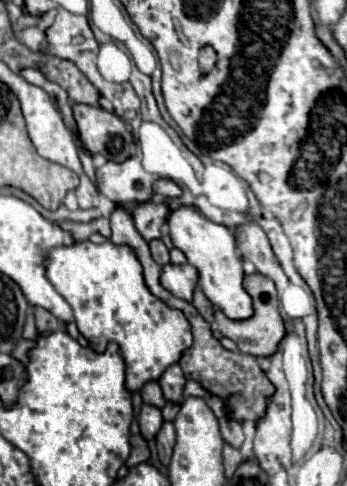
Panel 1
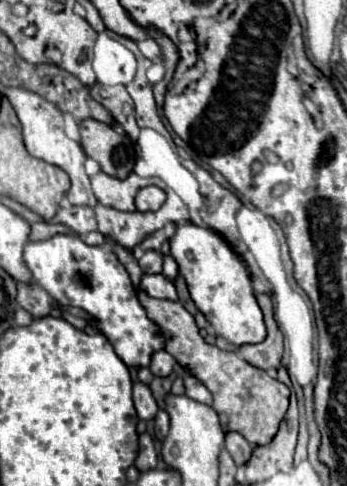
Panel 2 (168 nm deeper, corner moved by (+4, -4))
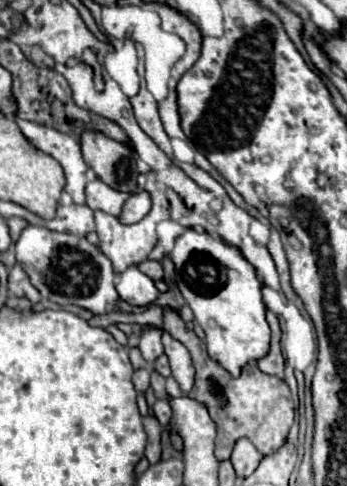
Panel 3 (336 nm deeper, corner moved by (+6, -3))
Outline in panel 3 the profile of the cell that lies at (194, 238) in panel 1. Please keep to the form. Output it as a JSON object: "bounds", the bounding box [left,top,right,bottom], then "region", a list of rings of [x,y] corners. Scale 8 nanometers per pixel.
{"bounds":[171,229,269,377],"region":[[[185,229],[183,235],[177,237],[175,247],[171,251],[171,259],[175,263],[175,281],[185,297],[187,305],[195,313],[195,321],[205,331],[205,343],[211,359],[215,359],[221,367],[225,367],[233,377],[241,373],[241,367],[251,359],[261,359],[269,351],[269,325],[265,321],[265,303],[261,299],[261,281],[253,269],[253,265],[243,257],[243,253],[227,245],[221,239],[211,237],[209,233],[199,233],[195,229]]]}

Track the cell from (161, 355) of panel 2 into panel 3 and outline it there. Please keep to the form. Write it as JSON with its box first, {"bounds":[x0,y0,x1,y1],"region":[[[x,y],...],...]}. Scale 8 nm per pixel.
{"bounds":[139,329,165,363],"region":[[[151,329],[151,331],[145,331],[141,335],[139,351],[141,351],[141,355],[145,357],[147,363],[155,363],[155,359],[165,353],[163,343],[161,343],[161,333],[163,333],[161,329]]]}

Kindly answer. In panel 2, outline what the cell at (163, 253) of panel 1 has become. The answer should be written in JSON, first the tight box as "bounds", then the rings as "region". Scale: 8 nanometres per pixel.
{"bounds":[139,252,163,274],"region":[[[145,252],[141,258],[139,258],[139,266],[143,270],[143,274],[161,274],[161,268],[163,268],[163,254],[161,252]]]}

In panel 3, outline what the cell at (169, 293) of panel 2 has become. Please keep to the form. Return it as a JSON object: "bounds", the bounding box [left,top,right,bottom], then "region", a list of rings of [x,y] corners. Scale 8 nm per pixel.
{"bounds":[117,267,159,305],"region":[[[129,267],[119,275],[117,293],[131,305],[149,305],[159,297],[159,289],[155,287],[153,279],[149,279],[137,267]]]}

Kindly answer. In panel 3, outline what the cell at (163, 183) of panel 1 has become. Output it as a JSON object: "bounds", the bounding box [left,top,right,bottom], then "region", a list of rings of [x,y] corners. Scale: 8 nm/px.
{"bounds":[119,191,151,223],"region":[[[139,191],[139,193],[133,193],[133,195],[125,201],[119,219],[121,219],[123,223],[137,223],[137,221],[141,221],[149,211],[151,211],[151,197],[149,197],[147,191]]]}

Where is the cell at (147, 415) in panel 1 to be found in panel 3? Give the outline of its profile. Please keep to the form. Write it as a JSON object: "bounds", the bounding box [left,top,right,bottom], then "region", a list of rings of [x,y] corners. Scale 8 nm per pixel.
{"bounds":[133,369,149,393],"region":[[[137,369],[133,373],[133,385],[135,385],[135,391],[145,393],[149,389],[149,371],[147,369]]]}

